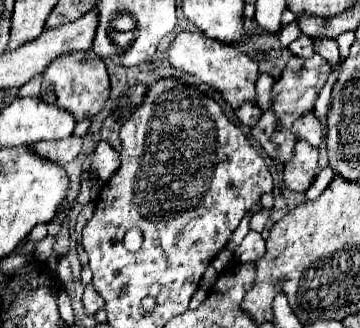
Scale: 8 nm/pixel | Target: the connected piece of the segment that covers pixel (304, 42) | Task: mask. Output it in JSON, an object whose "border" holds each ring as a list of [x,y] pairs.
{"border":[[[299,36],[295,42],[291,42],[289,50],[295,54],[295,56],[301,56],[301,58],[309,58],[313,56],[313,40],[309,36]]]}

